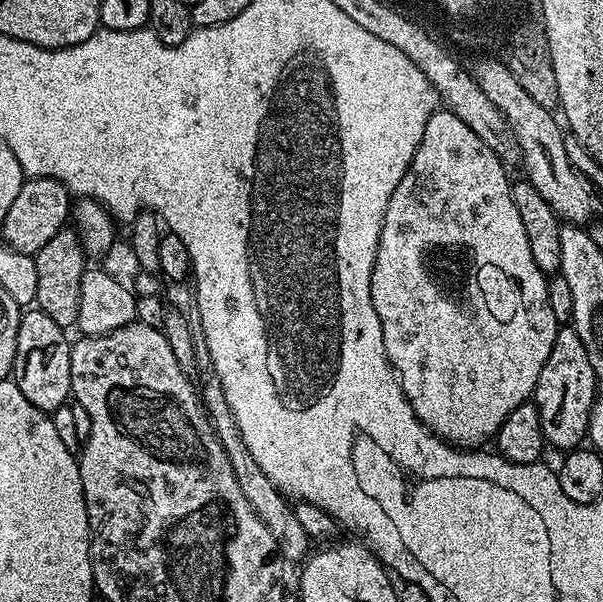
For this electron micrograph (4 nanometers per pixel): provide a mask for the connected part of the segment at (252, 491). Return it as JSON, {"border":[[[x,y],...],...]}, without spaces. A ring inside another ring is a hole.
{"border":[[[193,310],[188,313],[188,317],[189,325],[191,326],[191,338],[195,342],[197,372],[199,376],[205,379],[201,384],[201,388],[199,384],[199,396],[203,401],[205,415],[209,421],[212,435],[214,437],[217,435],[221,439],[221,448],[229,455],[232,479],[239,482],[239,488],[242,490],[243,496],[247,498],[247,502],[251,504],[253,512],[264,522],[272,536],[276,538],[278,555],[286,563],[302,563],[311,550],[309,535],[306,534],[298,518],[295,517],[293,507],[284,496],[284,493],[281,493],[274,487],[271,480],[263,474],[263,470],[259,469],[259,464],[255,462],[255,458],[251,458],[247,446],[243,446],[243,438],[239,434],[239,426],[235,426],[235,414],[231,410],[231,406],[227,406],[227,394],[223,394],[223,386],[219,382],[219,378],[213,374],[211,354],[207,350],[207,342],[205,341],[199,314]]]}

